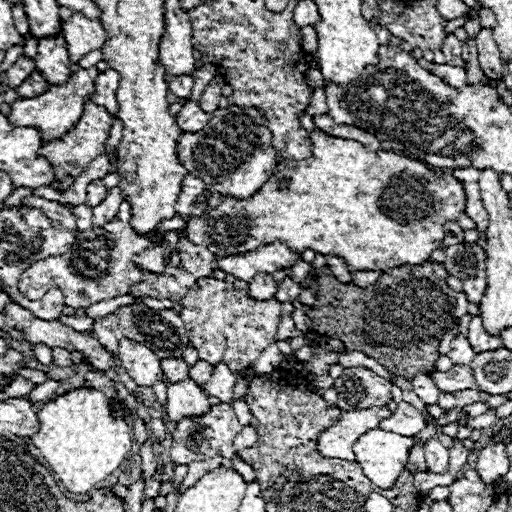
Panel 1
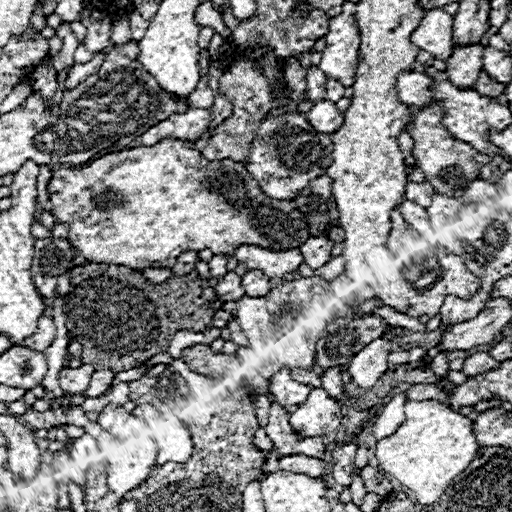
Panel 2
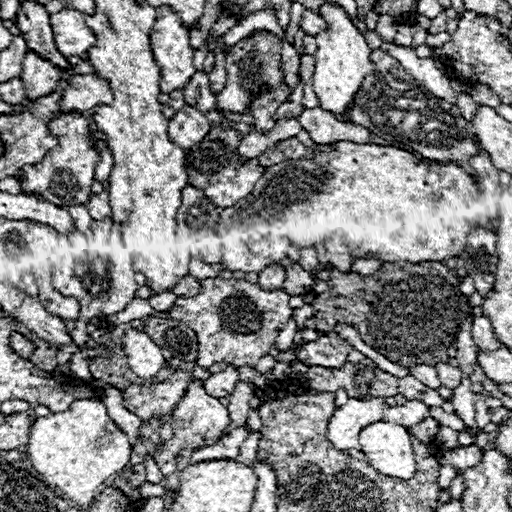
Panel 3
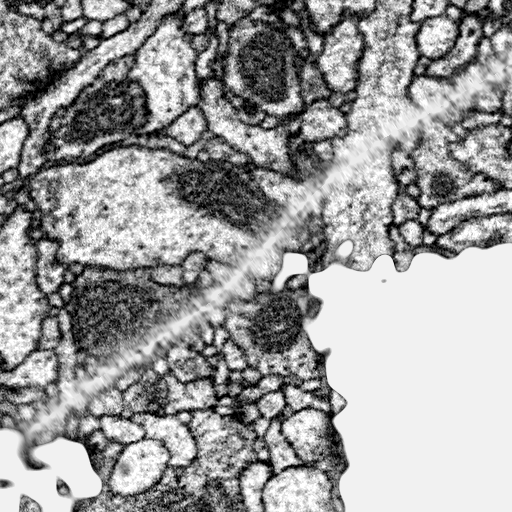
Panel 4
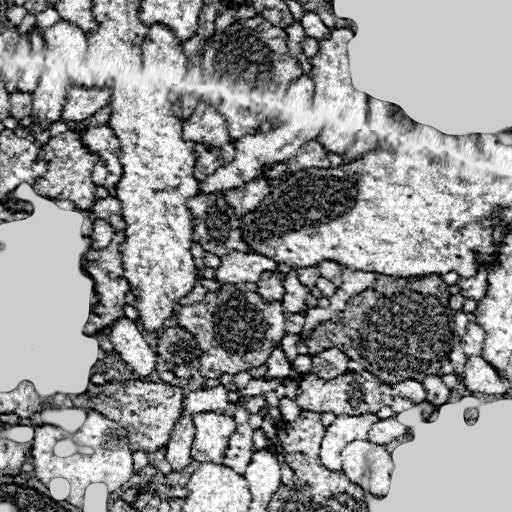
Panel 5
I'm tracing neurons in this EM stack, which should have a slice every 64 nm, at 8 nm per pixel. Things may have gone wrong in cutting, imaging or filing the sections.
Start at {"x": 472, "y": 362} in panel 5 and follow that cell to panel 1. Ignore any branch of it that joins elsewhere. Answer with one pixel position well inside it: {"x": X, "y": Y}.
{"x": 499, "y": 372}

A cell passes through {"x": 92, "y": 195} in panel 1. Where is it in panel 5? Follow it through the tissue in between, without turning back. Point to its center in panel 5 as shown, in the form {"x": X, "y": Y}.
{"x": 110, "y": 209}

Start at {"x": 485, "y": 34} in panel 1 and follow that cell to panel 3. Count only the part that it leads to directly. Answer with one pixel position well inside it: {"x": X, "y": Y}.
{"x": 457, "y": 1}

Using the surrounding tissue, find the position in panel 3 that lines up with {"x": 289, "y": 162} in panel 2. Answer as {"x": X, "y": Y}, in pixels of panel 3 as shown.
{"x": 223, "y": 167}

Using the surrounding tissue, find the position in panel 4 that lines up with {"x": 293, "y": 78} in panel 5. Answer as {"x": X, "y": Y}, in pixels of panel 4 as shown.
{"x": 214, "y": 75}

